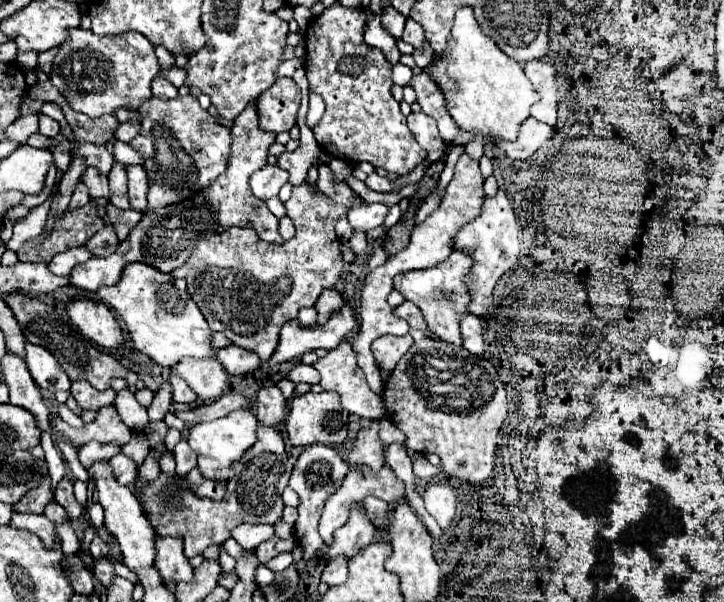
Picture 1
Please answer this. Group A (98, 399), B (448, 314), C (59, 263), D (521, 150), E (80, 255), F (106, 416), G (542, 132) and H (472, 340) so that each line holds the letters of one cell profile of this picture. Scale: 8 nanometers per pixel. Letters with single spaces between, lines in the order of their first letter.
A
B
C E
D G
F
H

